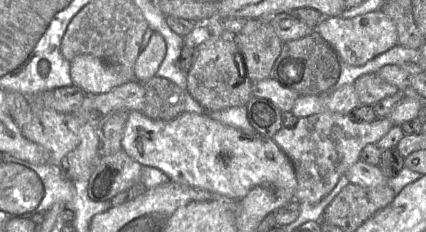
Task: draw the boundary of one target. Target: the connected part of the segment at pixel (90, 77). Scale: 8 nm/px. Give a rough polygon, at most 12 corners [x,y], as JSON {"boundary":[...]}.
{"boundary":[[90,54],[70,62],[72,85],[86,94],[107,93],[127,82]]}

